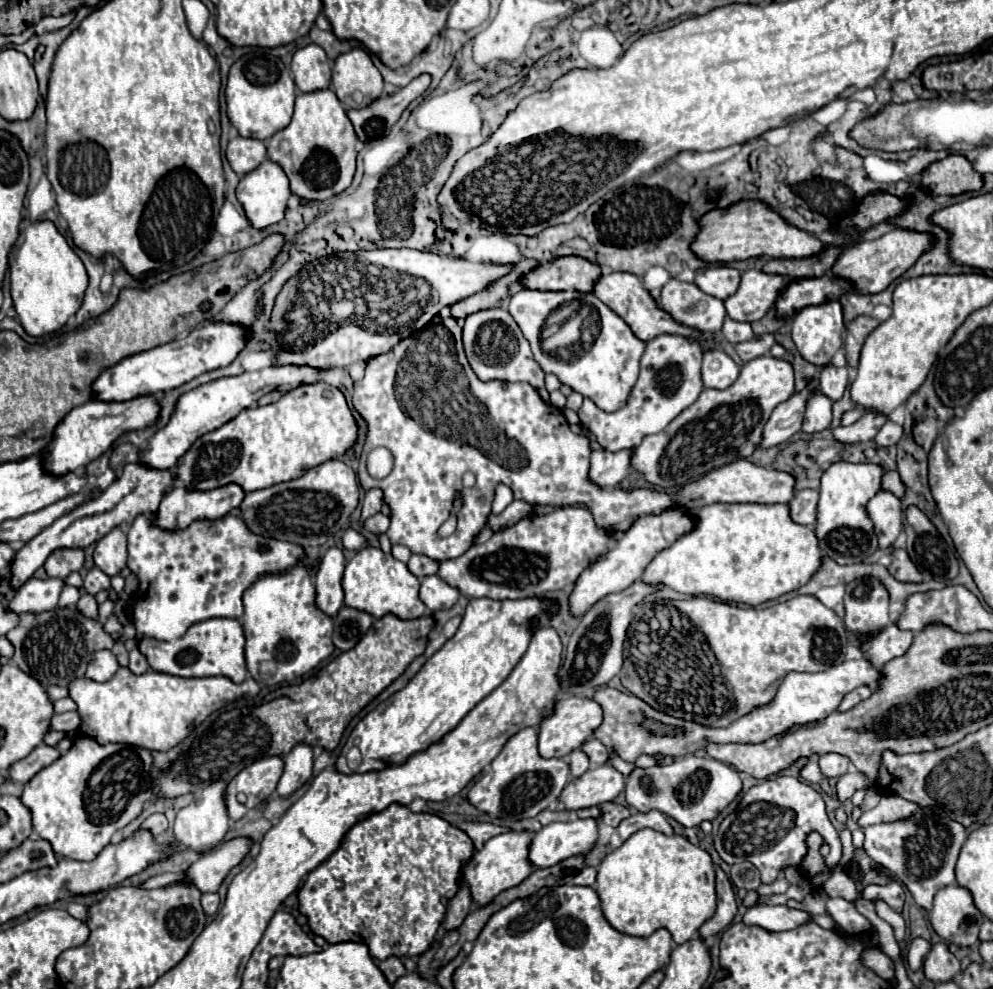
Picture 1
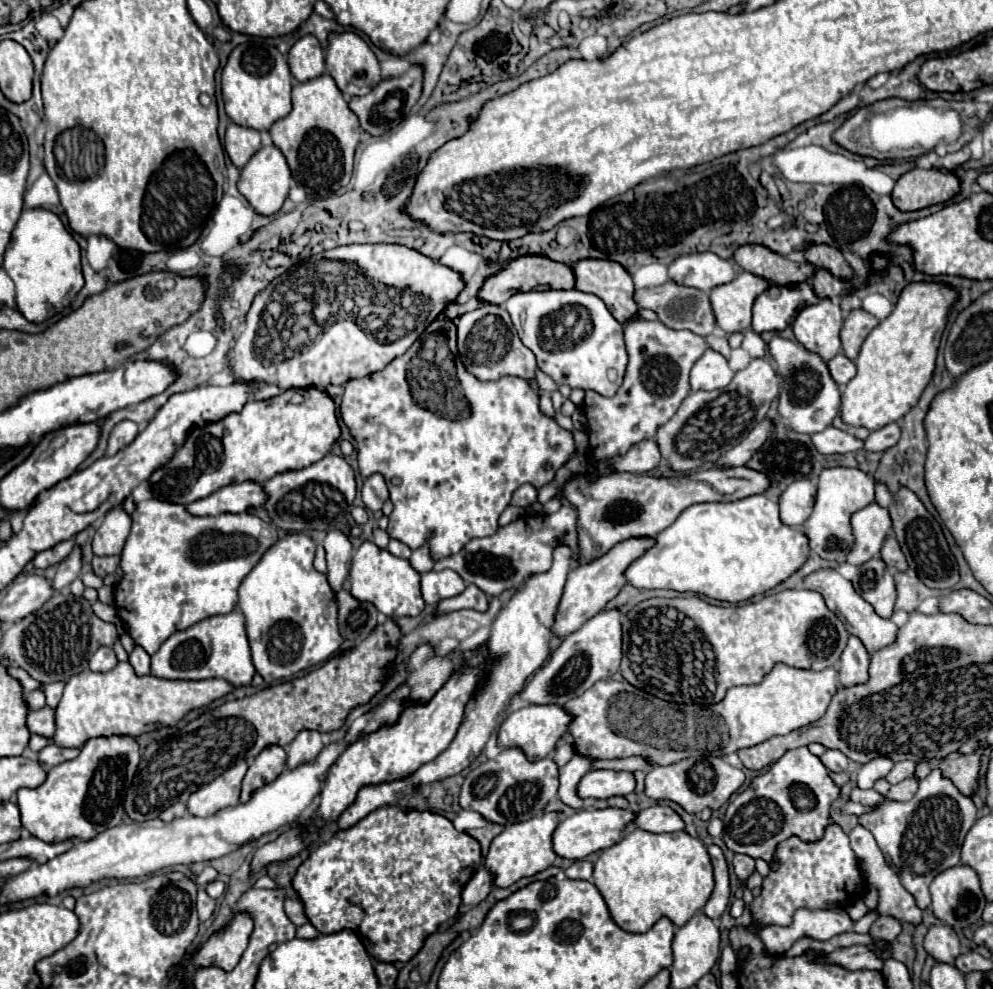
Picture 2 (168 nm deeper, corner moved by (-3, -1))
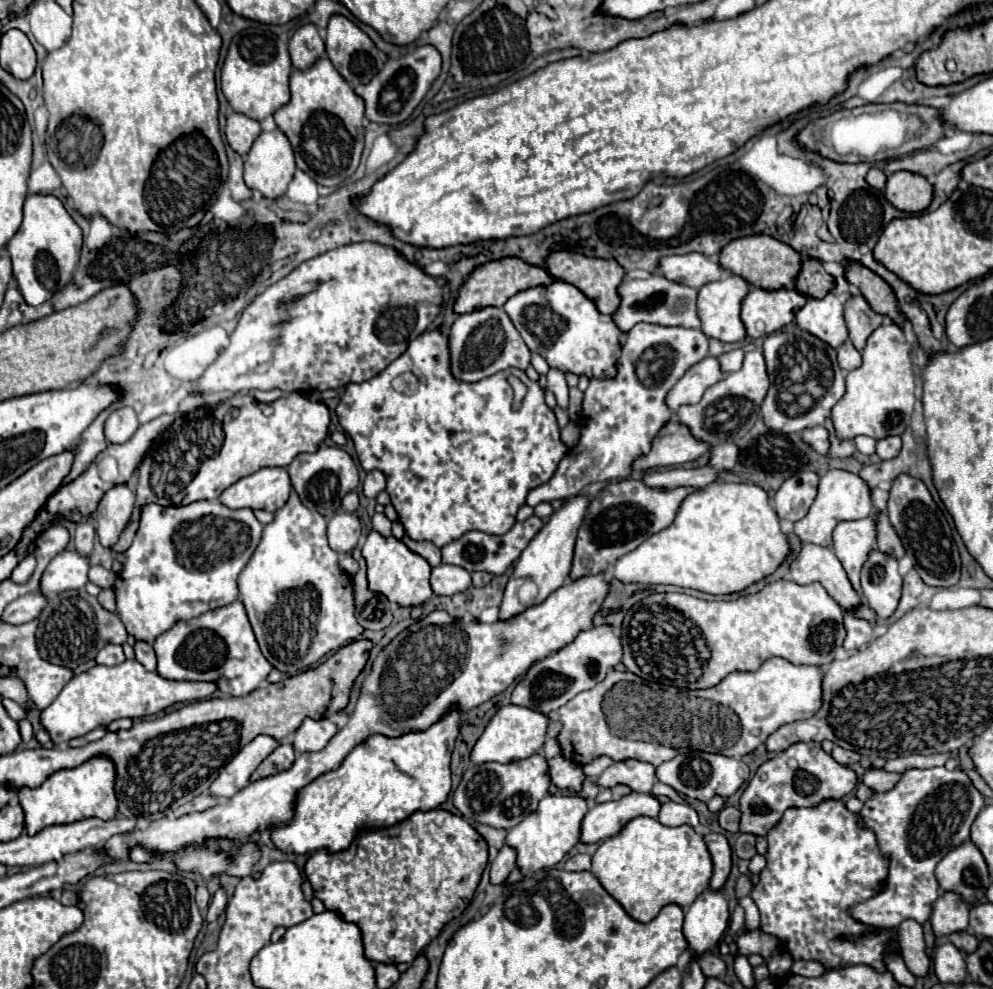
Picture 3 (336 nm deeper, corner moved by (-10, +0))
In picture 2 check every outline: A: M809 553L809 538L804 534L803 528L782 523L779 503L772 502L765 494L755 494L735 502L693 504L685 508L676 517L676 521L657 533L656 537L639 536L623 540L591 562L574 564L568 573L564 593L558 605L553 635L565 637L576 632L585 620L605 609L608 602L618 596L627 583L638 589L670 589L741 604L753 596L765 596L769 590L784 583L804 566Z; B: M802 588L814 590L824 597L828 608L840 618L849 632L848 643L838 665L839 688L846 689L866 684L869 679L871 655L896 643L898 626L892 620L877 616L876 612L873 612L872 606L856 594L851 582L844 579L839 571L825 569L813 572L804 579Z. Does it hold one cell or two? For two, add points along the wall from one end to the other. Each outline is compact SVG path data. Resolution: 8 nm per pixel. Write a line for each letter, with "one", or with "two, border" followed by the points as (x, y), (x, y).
A: two, border (655, 537), (655, 542), (652, 546), (625, 570), (625, 578), (628, 582)
B: two, border (849, 635), (854, 635), (870, 655)

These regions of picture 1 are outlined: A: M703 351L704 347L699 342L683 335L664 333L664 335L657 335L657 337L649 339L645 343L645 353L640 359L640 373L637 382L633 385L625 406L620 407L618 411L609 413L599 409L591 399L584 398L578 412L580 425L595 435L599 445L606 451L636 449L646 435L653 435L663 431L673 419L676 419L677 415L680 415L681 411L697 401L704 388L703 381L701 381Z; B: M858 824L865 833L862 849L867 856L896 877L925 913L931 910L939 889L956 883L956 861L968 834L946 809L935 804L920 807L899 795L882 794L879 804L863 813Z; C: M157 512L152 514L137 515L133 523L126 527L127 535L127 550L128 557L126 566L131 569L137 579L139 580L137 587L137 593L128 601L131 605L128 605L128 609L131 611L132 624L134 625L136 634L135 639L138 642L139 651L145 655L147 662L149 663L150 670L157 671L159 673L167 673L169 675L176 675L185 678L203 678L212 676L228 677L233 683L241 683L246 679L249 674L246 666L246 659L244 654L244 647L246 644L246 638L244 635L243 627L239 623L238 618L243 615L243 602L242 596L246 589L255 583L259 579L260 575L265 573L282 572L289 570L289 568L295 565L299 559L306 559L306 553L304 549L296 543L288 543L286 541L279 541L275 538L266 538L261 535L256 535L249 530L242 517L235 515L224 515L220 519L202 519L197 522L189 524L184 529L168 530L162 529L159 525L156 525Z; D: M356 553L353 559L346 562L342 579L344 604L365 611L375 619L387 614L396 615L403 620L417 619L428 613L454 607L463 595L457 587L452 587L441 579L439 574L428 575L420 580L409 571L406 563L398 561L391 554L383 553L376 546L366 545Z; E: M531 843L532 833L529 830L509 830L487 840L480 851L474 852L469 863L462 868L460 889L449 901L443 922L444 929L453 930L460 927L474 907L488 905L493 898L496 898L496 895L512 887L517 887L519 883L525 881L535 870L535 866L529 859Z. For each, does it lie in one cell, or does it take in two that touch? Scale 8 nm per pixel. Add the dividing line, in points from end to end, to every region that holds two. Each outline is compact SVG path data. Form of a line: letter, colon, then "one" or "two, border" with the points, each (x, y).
A: one
B: two, border (918, 806), (914, 813), (907, 817), (902, 817), (896, 821), (869, 824), (863, 828)
C: two, border (237, 619), (206, 618), (195, 622), (174, 640), (146, 637), (138, 642)
D: two, border (420, 580), (419, 597), (429, 612)
E: two, border (461, 884), (464, 883), (469, 888), (470, 896), (477, 904)

